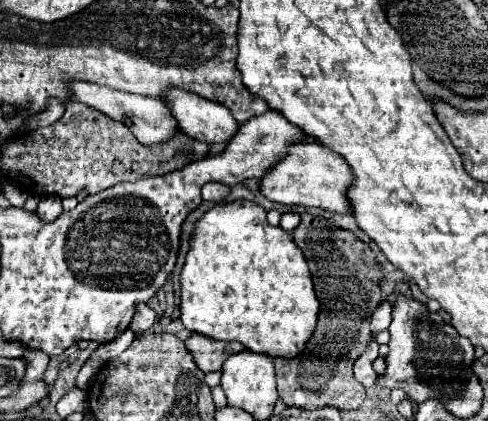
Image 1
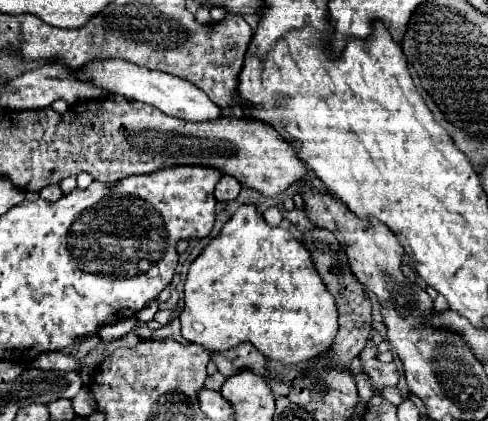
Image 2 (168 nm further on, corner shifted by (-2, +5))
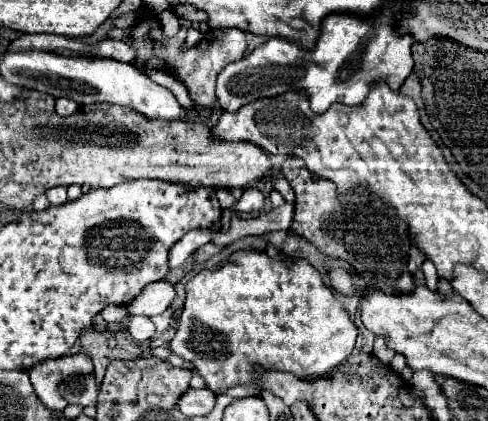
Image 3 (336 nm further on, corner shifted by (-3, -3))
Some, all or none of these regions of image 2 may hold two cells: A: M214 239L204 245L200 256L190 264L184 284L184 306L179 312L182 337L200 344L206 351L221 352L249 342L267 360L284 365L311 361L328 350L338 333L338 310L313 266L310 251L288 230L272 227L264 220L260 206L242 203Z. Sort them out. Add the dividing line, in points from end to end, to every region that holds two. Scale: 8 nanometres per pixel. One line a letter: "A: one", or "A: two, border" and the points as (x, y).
A: one

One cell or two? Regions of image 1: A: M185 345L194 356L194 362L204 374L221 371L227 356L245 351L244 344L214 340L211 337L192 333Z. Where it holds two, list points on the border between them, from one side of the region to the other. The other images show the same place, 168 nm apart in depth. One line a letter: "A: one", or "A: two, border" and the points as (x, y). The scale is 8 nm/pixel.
A: one

